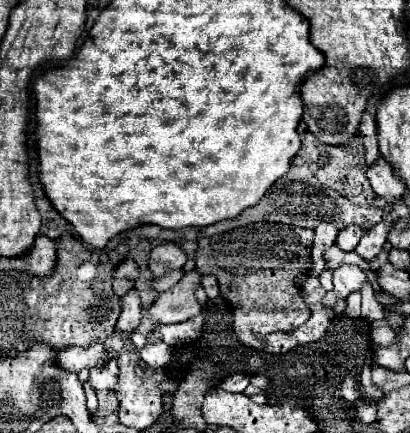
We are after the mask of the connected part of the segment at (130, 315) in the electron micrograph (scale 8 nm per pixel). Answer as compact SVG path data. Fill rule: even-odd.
M132 288L128 294L122 296L122 312L116 322L116 332L132 332L142 318L142 308L140 308L140 296L136 288Z

